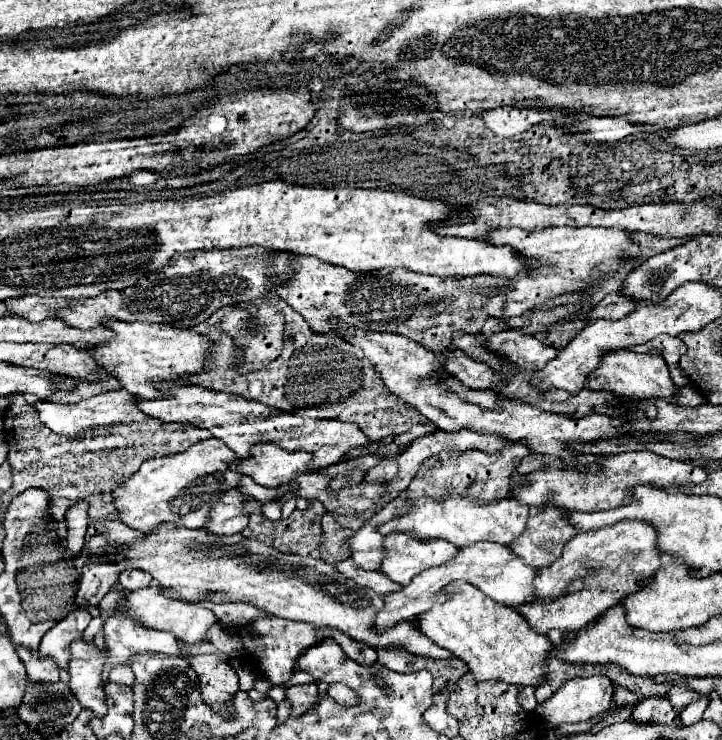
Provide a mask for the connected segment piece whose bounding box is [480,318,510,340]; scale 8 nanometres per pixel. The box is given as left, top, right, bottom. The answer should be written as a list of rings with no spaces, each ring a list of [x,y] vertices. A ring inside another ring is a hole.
[[[488,318],[488,320],[484,322],[480,334],[482,334],[484,340],[490,340],[492,334],[498,334],[498,332],[504,332],[504,330],[510,330],[510,328],[508,328],[500,318]]]

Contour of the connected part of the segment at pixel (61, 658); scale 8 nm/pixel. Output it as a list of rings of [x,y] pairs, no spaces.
[[[84,608],[72,610],[64,620],[60,620],[60,624],[56,624],[56,628],[50,628],[44,634],[38,652],[42,656],[52,656],[58,668],[66,668],[70,660],[70,644],[82,636],[90,618],[92,616]]]

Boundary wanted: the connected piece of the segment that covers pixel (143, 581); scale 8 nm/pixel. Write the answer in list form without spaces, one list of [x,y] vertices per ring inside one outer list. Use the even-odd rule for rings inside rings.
[[[124,570],[120,574],[120,586],[126,590],[138,590],[150,584],[150,576],[144,570]]]

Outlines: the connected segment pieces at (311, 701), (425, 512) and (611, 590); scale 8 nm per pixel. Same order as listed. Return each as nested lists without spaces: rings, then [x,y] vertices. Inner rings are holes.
[[[304,684],[304,686],[290,686],[286,690],[286,698],[292,702],[290,716],[298,717],[316,708],[318,704],[318,688],[316,684]]]
[[[448,494],[444,502],[438,502],[434,498],[418,498],[410,502],[414,504],[412,512],[404,516],[394,516],[390,522],[380,524],[378,530],[386,534],[412,532],[416,536],[422,536],[424,540],[452,542],[458,548],[466,548],[468,544],[474,544],[478,540],[510,546],[514,540],[522,536],[528,520],[528,506],[514,504],[514,500],[496,500],[490,504],[482,504],[478,500],[460,498],[458,494]]]
[[[622,520],[614,526],[576,534],[564,546],[562,556],[554,564],[538,570],[538,576],[534,580],[538,596],[534,598],[534,602],[520,606],[518,612],[538,634],[548,634],[550,630],[564,632],[568,628],[584,628],[594,620],[594,616],[600,616],[622,598],[638,592],[640,586],[652,578],[652,574],[662,564],[660,554],[656,552],[656,540],[656,528],[644,520]],[[594,568],[596,572],[590,572]],[[574,578],[582,578],[584,588],[568,594],[566,586]]]

